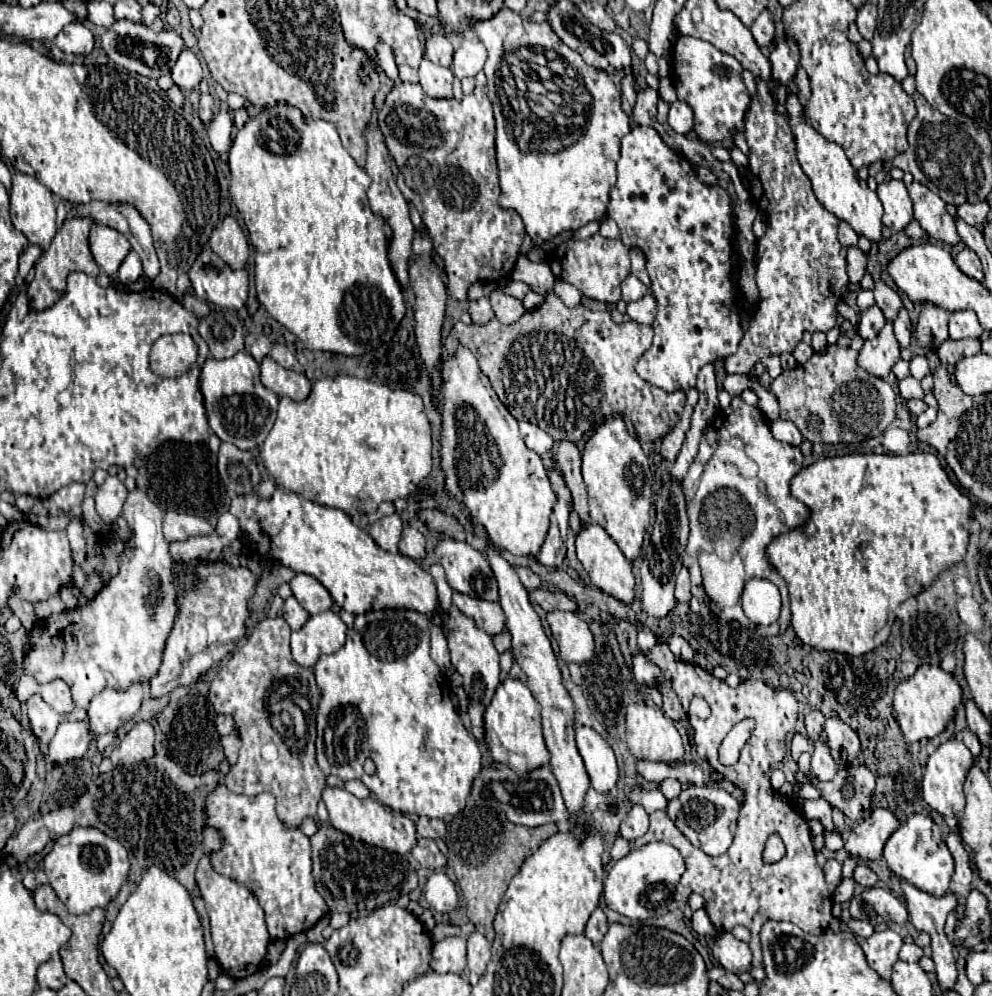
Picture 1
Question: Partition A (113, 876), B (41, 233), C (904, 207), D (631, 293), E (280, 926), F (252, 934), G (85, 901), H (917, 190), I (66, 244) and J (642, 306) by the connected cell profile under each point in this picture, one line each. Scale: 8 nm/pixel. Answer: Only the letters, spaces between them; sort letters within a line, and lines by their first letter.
A G
B
C
D
E
F
H
I
J

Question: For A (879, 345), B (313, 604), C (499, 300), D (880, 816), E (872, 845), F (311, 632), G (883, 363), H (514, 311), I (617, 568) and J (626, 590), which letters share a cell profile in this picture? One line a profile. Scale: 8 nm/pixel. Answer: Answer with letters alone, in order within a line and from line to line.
A G
B
C H
D E
F
I J

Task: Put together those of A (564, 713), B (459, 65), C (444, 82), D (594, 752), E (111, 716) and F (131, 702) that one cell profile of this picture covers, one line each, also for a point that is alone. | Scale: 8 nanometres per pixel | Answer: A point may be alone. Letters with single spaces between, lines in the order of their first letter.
A
B
C
D
E F

